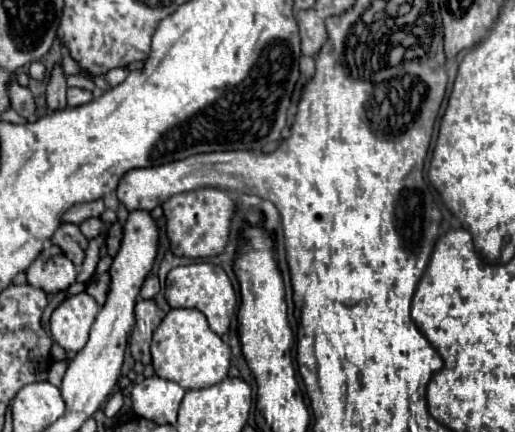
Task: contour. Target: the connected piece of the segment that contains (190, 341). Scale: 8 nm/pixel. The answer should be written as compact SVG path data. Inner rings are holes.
M172 309L154 333L152 365L162 379L176 381L184 389L202 389L220 383L228 375L230 347L208 327L198 309Z

